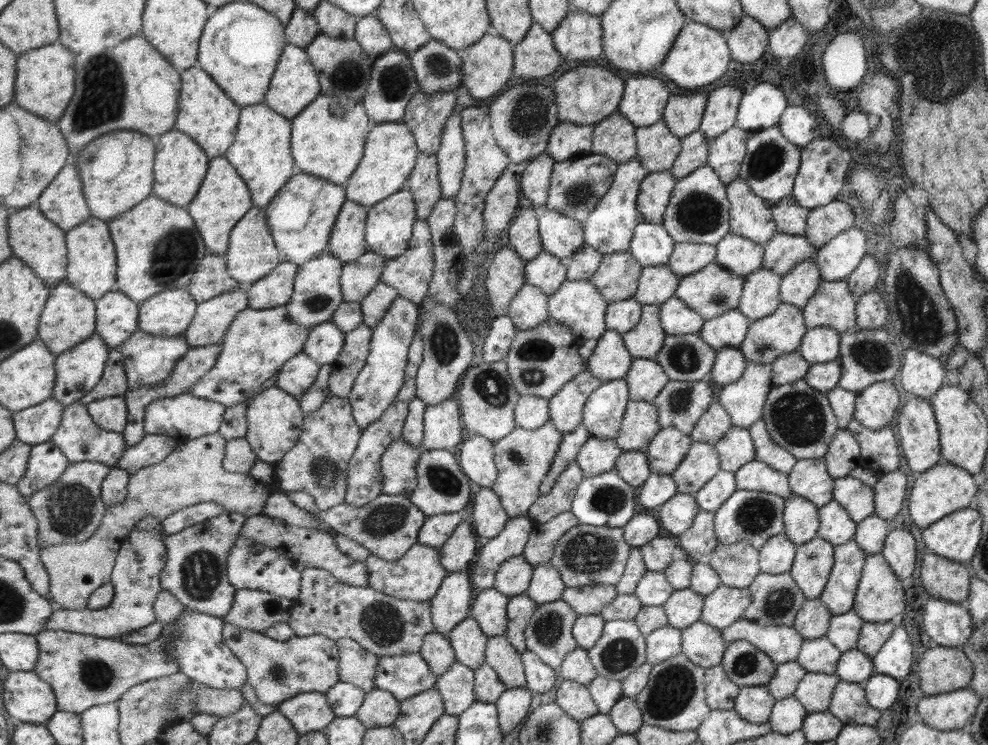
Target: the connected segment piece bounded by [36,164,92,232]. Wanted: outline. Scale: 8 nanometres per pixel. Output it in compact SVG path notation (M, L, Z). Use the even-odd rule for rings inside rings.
M67 164L45 189L36 207L63 230L70 231L92 216L76 164Z

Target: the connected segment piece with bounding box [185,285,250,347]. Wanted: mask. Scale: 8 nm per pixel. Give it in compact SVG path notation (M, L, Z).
M247 286L202 302L185 335L192 347L221 345L231 324L250 306Z

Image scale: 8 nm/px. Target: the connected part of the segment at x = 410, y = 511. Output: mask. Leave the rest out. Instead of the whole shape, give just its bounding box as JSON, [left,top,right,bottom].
[281,491,429,561]

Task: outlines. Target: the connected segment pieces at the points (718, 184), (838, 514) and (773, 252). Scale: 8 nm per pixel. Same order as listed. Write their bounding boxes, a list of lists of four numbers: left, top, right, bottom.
[[662,164,730,244],[816,500,855,546],[761,232,814,277]]

